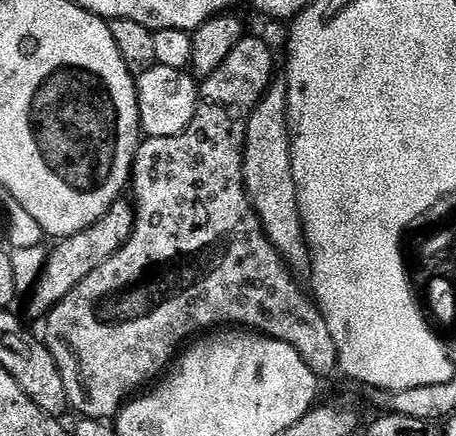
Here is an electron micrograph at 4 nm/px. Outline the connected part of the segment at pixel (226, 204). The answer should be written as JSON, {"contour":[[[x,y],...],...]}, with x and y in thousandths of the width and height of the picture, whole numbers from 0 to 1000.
{"contour":[[[535,85],[491,131],[491,149],[441,183],[434,248],[412,296],[377,314],[320,314],[305,326],[289,385],[294,523],[287,539],[250,587],[184,635],[96,732],[101,798],[132,846],[132,865],[140,865],[149,927],[173,943],[173,954],[248,963],[287,908],[375,839],[386,807],[410,780],[480,745],[537,745],[640,791],[689,860],[695,851],[717,851],[730,862],[743,849],[737,782],[728,782],[706,716],[686,683],[662,670],[654,651],[660,647],[583,550],[531,420],[539,280],[588,197],[583,154],[599,144],[601,126],[579,92]]]}

